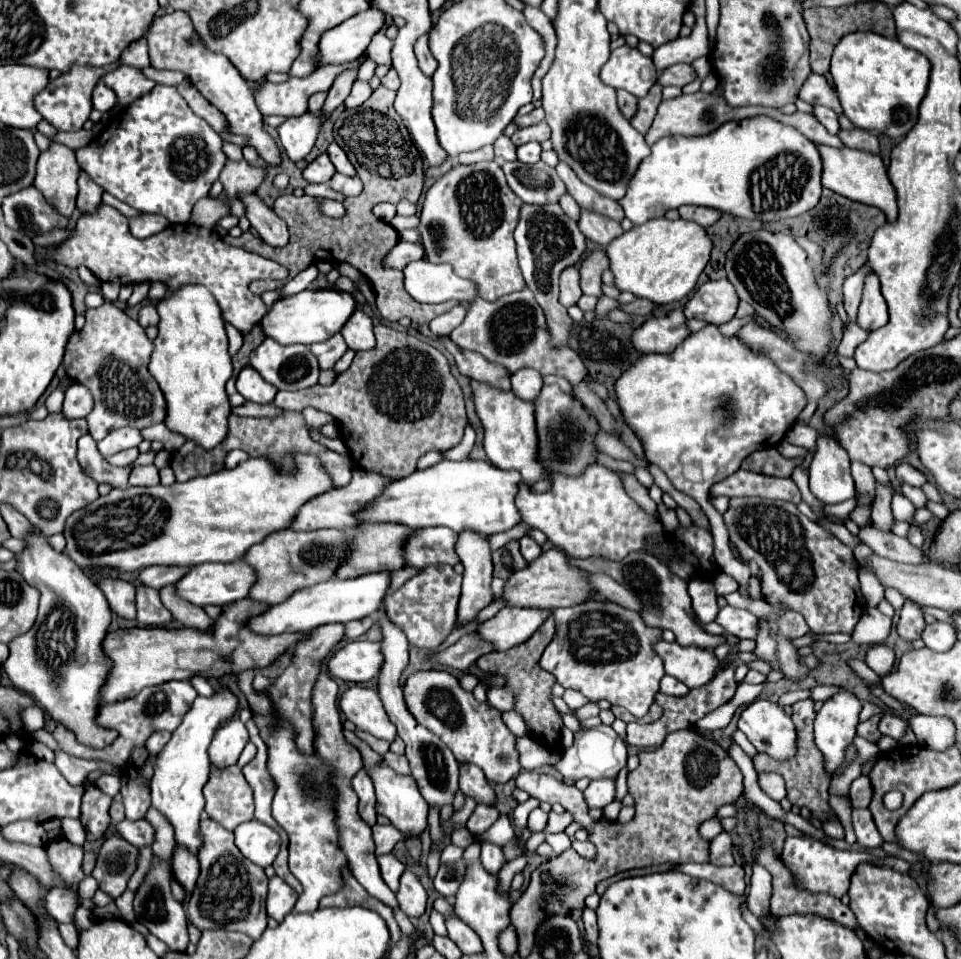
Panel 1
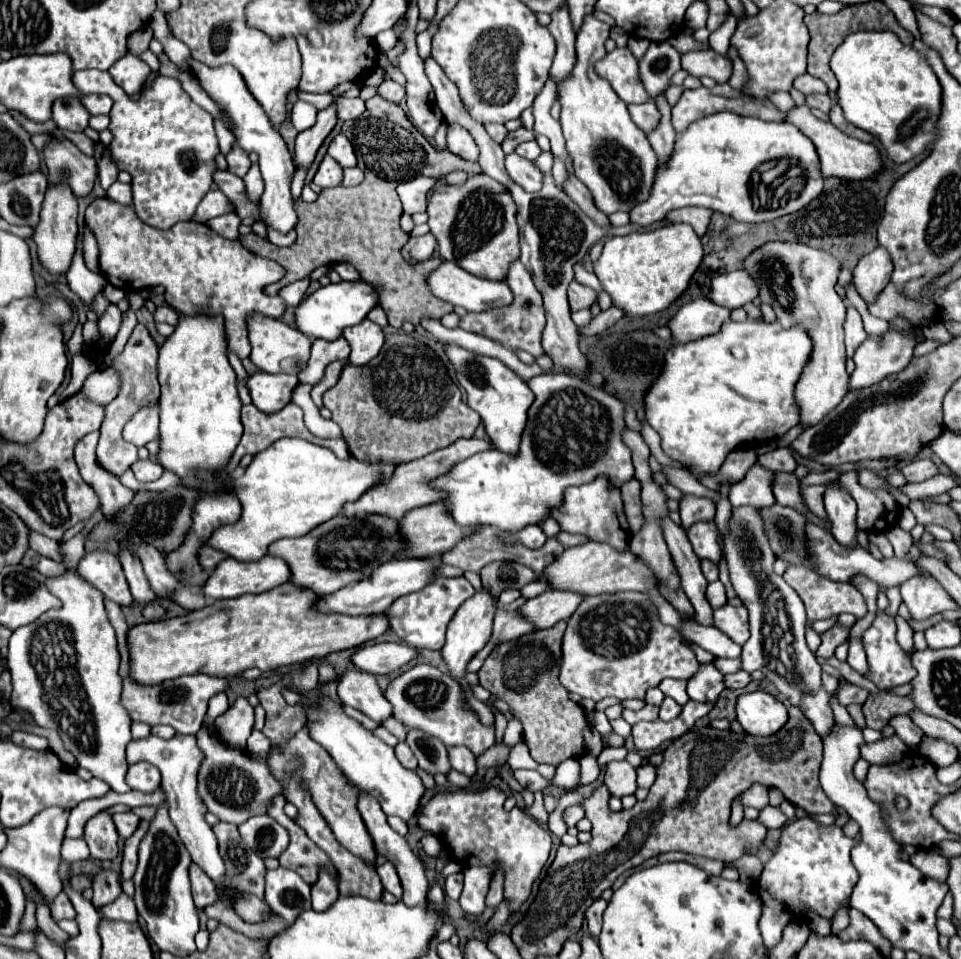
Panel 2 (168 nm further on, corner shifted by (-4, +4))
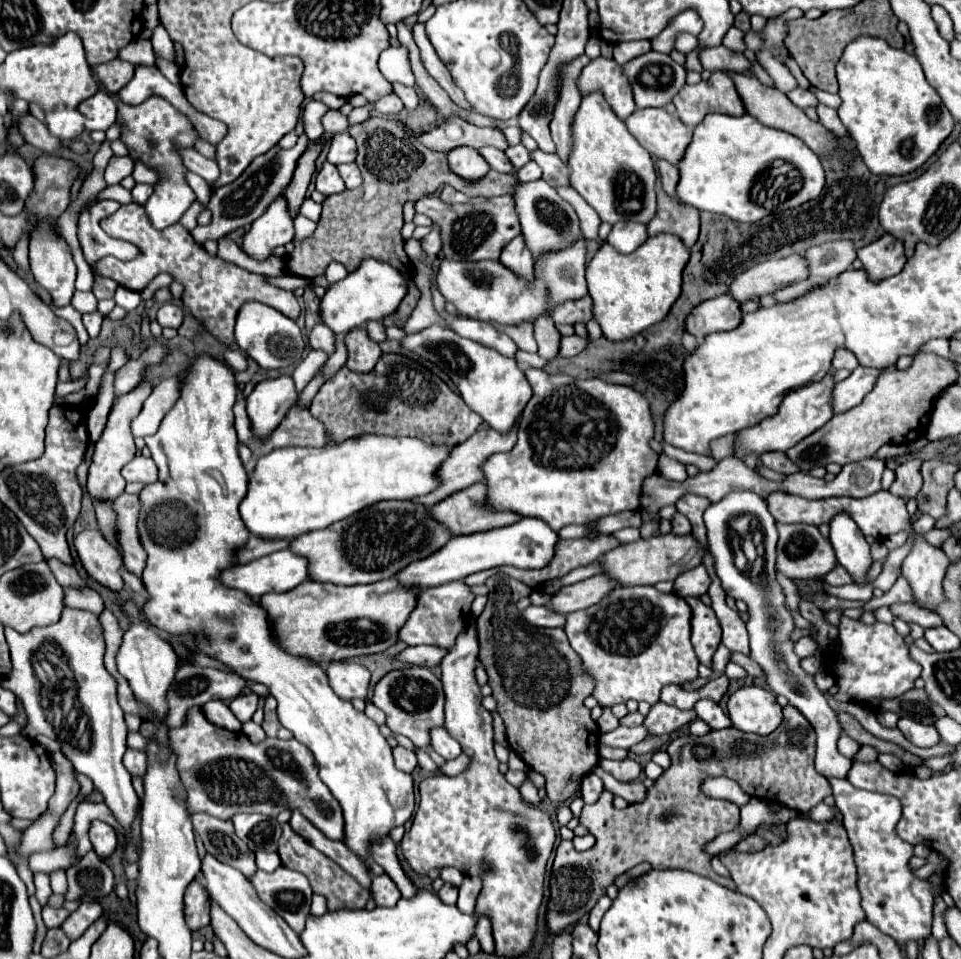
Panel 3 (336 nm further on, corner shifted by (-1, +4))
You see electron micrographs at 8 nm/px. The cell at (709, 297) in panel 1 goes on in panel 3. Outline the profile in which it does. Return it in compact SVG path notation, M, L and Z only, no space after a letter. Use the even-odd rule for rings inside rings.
M793 254L781 260L761 262L745 270L743 274L735 276L729 286L729 294L737 302L747 302L751 298L761 298L793 282L801 282L805 278L807 278L807 264L803 256Z

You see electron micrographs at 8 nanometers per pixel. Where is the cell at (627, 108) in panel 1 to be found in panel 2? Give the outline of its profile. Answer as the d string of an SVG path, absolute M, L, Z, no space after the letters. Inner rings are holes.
M644 102L644 104L634 104L634 106L628 106L630 110L630 116L632 116L632 122L644 132L652 132L658 128L660 124L660 110L656 108L654 102Z

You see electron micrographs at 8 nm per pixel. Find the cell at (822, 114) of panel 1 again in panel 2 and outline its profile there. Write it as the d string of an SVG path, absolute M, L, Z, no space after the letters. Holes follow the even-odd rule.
M808 94L806 104L810 108L820 108L822 112L830 112L830 108L832 108L832 100L828 94Z

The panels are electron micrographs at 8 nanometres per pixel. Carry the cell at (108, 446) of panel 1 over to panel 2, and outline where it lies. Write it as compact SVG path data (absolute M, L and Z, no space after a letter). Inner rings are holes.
M158 404L144 406L124 426L124 438L134 446L144 446L158 436Z

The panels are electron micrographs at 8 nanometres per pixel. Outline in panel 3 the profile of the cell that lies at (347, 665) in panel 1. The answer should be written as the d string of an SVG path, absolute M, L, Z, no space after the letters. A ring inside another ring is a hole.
M413 646L405 648L399 654L395 654L395 660L405 662L405 664L419 664L419 666L437 666L447 650L437 648L437 646Z

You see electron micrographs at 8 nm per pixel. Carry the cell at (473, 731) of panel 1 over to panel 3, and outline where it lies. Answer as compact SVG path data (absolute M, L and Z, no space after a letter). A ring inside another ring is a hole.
M411 666L385 674L377 682L371 702L385 712L387 726L391 732L411 738L413 744L421 750L431 746L429 730L435 726L443 726L443 688L441 680L429 668Z

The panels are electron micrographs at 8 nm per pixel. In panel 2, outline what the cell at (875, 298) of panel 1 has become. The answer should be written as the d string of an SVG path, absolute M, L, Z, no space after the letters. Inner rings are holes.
M878 246L870 254L862 256L854 268L854 286L866 302L874 302L876 296L886 288L892 274L892 258L886 248Z

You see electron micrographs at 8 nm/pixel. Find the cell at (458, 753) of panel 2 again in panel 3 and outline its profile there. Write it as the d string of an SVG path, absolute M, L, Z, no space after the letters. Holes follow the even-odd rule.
M435 728L431 730L431 746L435 748L437 754L441 754L445 760L455 760L463 750L455 738L447 734L445 728Z

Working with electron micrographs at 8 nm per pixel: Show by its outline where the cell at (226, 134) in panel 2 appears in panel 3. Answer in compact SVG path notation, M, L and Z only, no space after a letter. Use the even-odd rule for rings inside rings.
M156 58L155 64L169 81L181 84L180 69L175 62L169 62L167 60L161 60L161 58Z

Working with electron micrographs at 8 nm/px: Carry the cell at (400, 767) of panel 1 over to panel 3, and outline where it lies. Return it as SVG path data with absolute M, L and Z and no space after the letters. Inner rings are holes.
M395 746L393 748L393 758L395 758L395 766L403 772L413 772L415 766L417 766L417 758L415 758L415 752L403 748L403 746Z

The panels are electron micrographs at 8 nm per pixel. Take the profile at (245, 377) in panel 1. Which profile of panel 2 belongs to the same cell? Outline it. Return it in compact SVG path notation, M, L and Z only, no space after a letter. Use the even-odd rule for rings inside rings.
M256 372L248 378L246 382L252 404L266 412L274 414L286 406L286 402L292 400L292 392L298 386L298 378L290 374L266 374L266 372Z

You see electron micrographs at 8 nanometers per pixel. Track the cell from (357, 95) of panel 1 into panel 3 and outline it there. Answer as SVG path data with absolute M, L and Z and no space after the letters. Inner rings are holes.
M327 110L321 118L325 132L347 132L349 128L349 116L345 116L341 110Z

